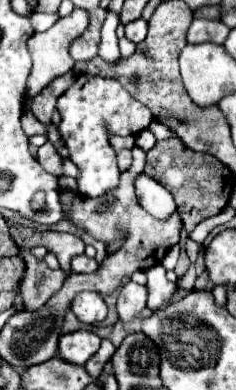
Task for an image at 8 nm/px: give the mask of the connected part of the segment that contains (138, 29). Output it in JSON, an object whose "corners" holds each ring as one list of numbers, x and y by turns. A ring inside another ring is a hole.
{"corners":[[137,19,125,25,125,37,133,43,141,43,147,35,147,21,145,19]]}

